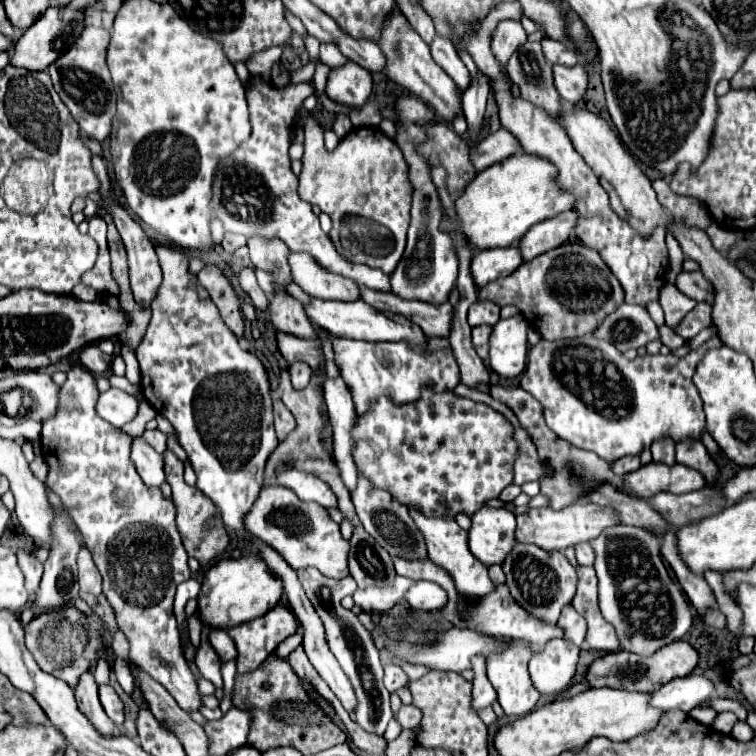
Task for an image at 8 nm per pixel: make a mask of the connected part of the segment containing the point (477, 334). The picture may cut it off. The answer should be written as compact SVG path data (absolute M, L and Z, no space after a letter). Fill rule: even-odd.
M475 326L473 328L473 346L475 346L475 350L477 350L481 360L487 360L489 332L491 332L491 326Z

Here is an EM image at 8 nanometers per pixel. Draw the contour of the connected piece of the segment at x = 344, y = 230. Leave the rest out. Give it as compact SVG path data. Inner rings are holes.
M313 114L307 116L303 132L305 154L301 158L303 172L299 176L299 196L305 198L309 204L319 206L321 212L331 216L333 232L329 236L337 250L349 262L367 264L371 268L383 270L385 274L393 274L405 250L411 208L409 184L405 184L405 160L401 160L401 150L379 128L353 128L345 138L341 138L341 144L333 152L327 152L324 145L324 128Z

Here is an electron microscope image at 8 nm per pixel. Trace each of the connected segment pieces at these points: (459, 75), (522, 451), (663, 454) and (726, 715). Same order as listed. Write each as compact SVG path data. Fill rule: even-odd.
M435 34L433 42L431 42L431 56L441 68L445 68L445 72L449 72L449 76L455 80L457 86L461 86L461 88L469 86L469 82L471 82L469 70L457 56L457 50L451 40L443 40L439 34Z
M515 428L513 438L519 444L517 458L515 458L515 464L513 464L513 468L515 468L513 484L521 486L521 484L541 476L541 464L537 464L537 450L533 448L529 434L523 428Z
M661 438L655 440L651 446L653 460L663 462L663 464L673 464L675 462L675 442L671 438Z
M723 712L723 714L719 714L717 720L713 722L713 728L715 728L717 732L721 732L721 734L729 734L729 732L733 730L735 722L739 722L735 714L731 714L731 712Z

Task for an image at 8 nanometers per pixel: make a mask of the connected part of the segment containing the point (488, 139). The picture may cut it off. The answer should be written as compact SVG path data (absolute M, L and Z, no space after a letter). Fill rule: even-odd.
M499 128L497 132L485 136L477 152L471 152L471 156L473 156L473 166L477 170L485 170L517 152L521 152L521 144L517 142L517 138L505 128Z

